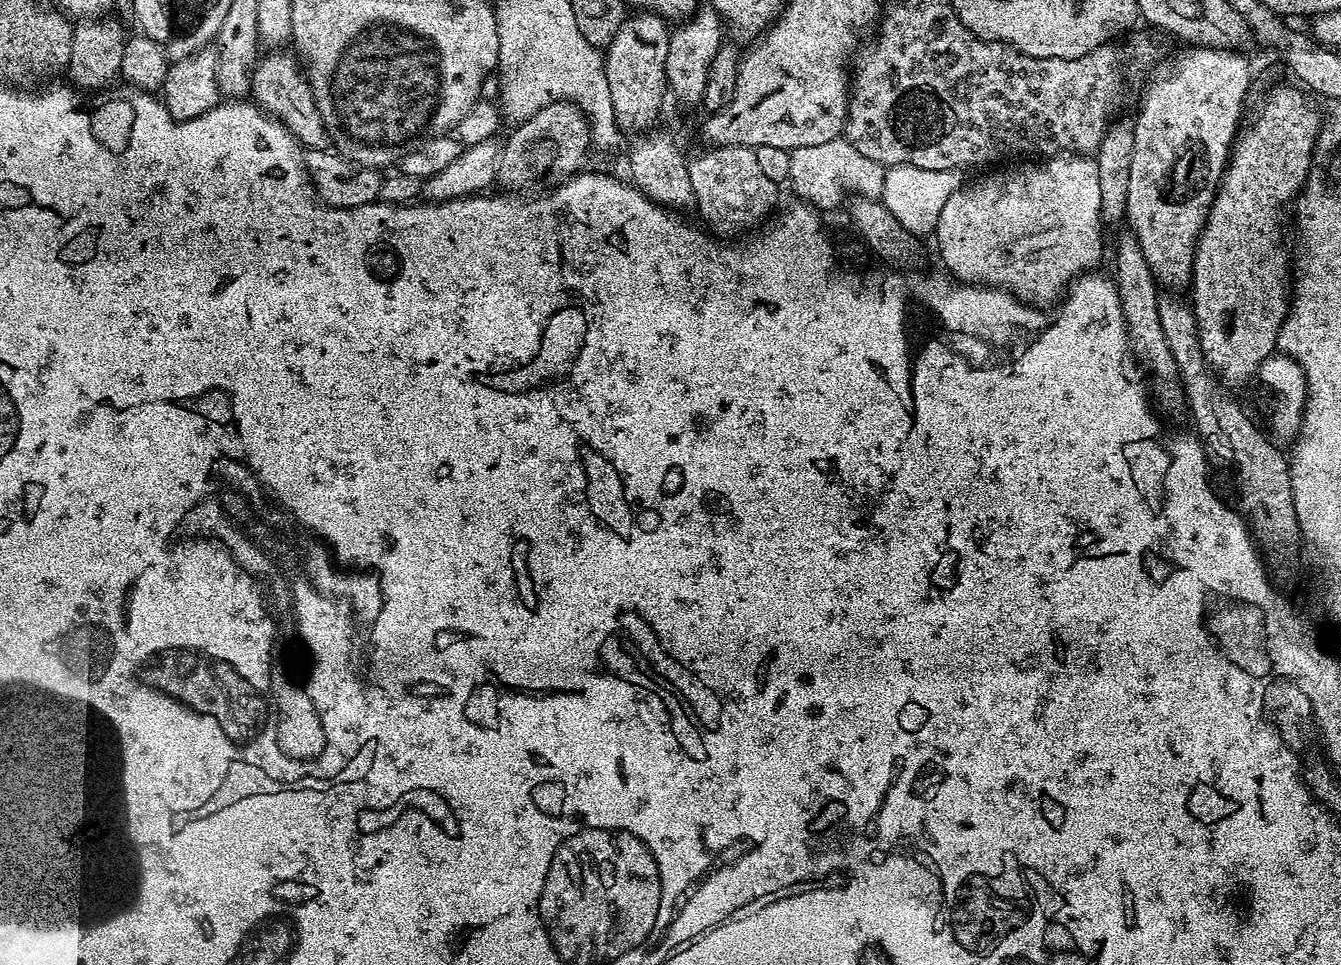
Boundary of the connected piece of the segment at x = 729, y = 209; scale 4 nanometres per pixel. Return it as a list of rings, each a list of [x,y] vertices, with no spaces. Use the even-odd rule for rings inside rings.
[[[733,144],[708,146],[705,149],[705,152],[698,153],[696,157],[693,155],[688,162],[690,186],[694,186],[696,199],[694,208],[695,211],[700,211],[701,218],[705,220],[703,223],[713,233],[721,234],[720,232],[747,233],[761,222],[767,221],[773,215],[772,207],[776,204],[776,184],[760,165],[760,160],[756,157],[759,155],[751,148]]]

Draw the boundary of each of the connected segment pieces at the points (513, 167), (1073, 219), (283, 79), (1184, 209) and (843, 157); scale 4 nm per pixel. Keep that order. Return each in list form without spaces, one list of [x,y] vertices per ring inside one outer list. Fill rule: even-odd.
[[[555,100],[528,120],[519,121],[513,128],[516,129],[509,134],[508,141],[503,141],[498,160],[496,184],[504,190],[528,190],[535,180],[542,179],[555,168],[563,174],[575,173],[592,143],[588,117],[570,100]]]
[[[1075,154],[1013,164],[1016,164],[1013,168],[988,170],[980,174],[985,176],[969,184],[968,181],[961,183],[954,194],[946,198],[946,206],[942,206],[934,239],[940,247],[941,262],[953,272],[951,275],[957,281],[1002,288],[1025,304],[1051,306],[1063,297],[1077,276],[1095,269],[1092,267],[1104,252],[1105,229],[1100,218],[1102,193],[1098,187],[1098,166],[1095,159]]]
[[[268,50],[265,56],[263,53],[257,59],[256,69],[252,71],[251,99],[265,112],[281,120],[286,130],[294,134],[297,144],[305,149],[328,148],[328,131],[318,114],[318,106],[314,102],[314,94],[301,61],[291,51],[282,51],[286,50]]]
[[[1188,46],[1183,50],[1185,52],[1178,53],[1160,73],[1157,71],[1151,77],[1151,80],[1153,79],[1152,85],[1150,85],[1150,80],[1147,87],[1143,89],[1143,91],[1145,90],[1144,101],[1140,104],[1140,113],[1134,116],[1134,154],[1130,161],[1130,187],[1126,194],[1127,227],[1138,238],[1138,246],[1142,246],[1142,254],[1146,258],[1153,276],[1156,277],[1163,287],[1165,284],[1168,287],[1165,289],[1168,290],[1184,290],[1191,285],[1196,243],[1200,241],[1200,231],[1204,229],[1204,224],[1208,221],[1208,211],[1212,209],[1212,199],[1216,197],[1216,189],[1223,177],[1225,168],[1228,166],[1230,153],[1234,147],[1234,141],[1237,139],[1238,129],[1241,127],[1240,115],[1244,112],[1244,99],[1246,101],[1249,99],[1254,79],[1254,72],[1248,69],[1248,64],[1240,57],[1243,55],[1239,51],[1227,48],[1201,48],[1199,46]]]
[[[839,136],[817,146],[796,147],[789,151],[788,178],[797,199],[826,212],[838,207],[849,194],[879,199],[884,192],[887,169],[861,154],[845,137]]]

